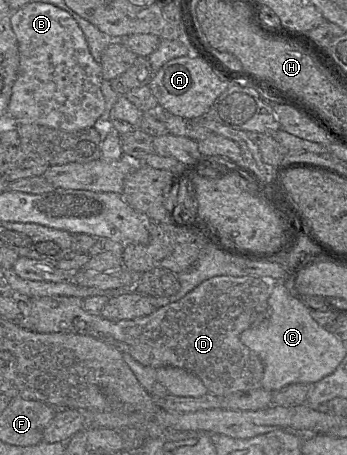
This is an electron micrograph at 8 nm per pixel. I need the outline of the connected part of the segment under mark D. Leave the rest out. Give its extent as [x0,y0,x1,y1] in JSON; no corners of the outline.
[18,275,272,397]

